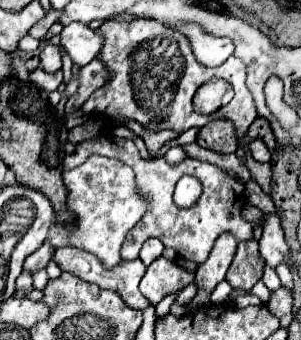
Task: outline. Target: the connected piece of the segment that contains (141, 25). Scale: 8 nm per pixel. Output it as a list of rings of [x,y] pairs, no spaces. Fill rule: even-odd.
[[[133,20],[133,22],[103,22],[97,32],[105,38],[97,58],[105,64],[109,78],[99,90],[95,90],[83,104],[85,114],[105,114],[109,120],[119,122],[119,118],[131,118],[149,130],[175,130],[185,132],[189,128],[202,128],[210,121],[225,118],[233,122],[237,138],[243,137],[257,118],[253,98],[245,86],[245,64],[231,56],[219,68],[201,68],[197,64],[189,40],[177,30],[167,28],[157,20]],[[214,78],[225,78],[233,84],[235,96],[215,114],[201,115],[193,111],[191,98],[195,90]]]

